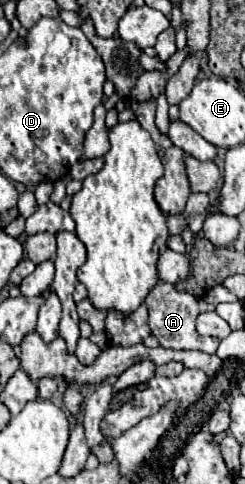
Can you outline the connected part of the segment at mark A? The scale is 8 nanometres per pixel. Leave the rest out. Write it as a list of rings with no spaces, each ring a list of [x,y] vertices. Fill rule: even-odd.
[[[160,282],[156,284],[156,288],[148,294],[146,298],[146,304],[148,304],[148,312],[150,312],[150,328],[152,328],[152,334],[160,340],[160,344],[164,348],[174,348],[174,350],[202,350],[208,354],[216,353],[220,340],[214,337],[203,337],[196,332],[196,326],[194,326],[194,320],[200,312],[204,310],[214,309],[214,305],[208,304],[202,300],[202,298],[196,298],[188,292],[178,292],[172,284],[166,284],[166,282]]]

